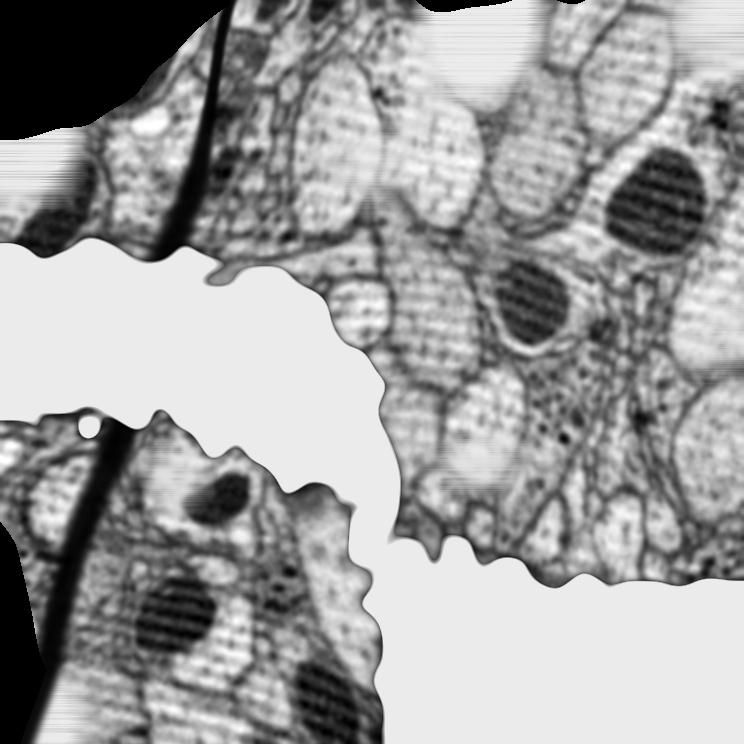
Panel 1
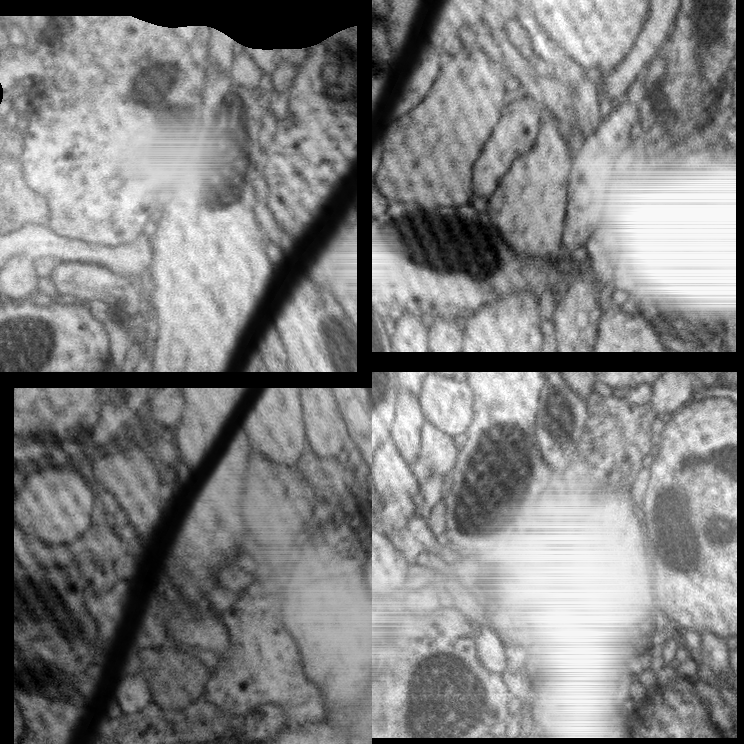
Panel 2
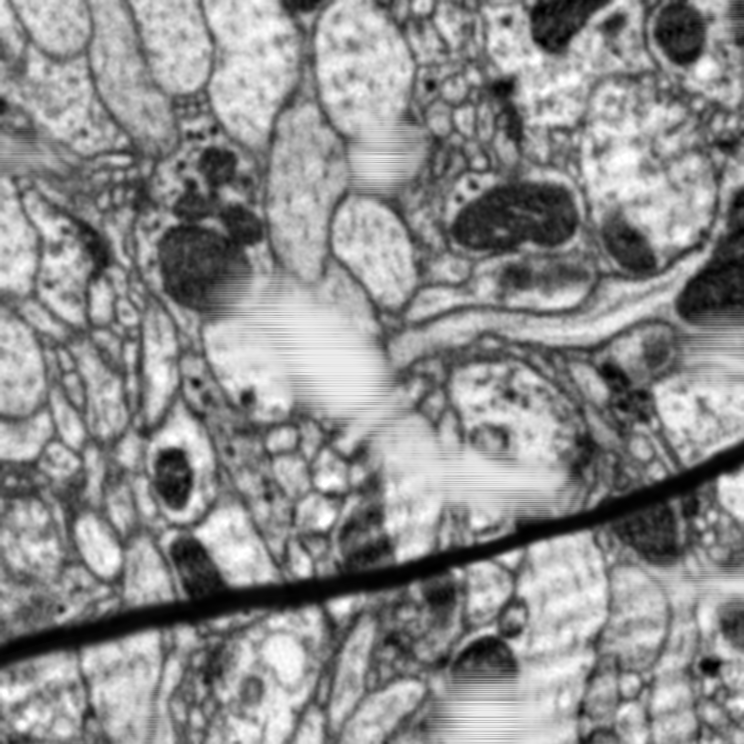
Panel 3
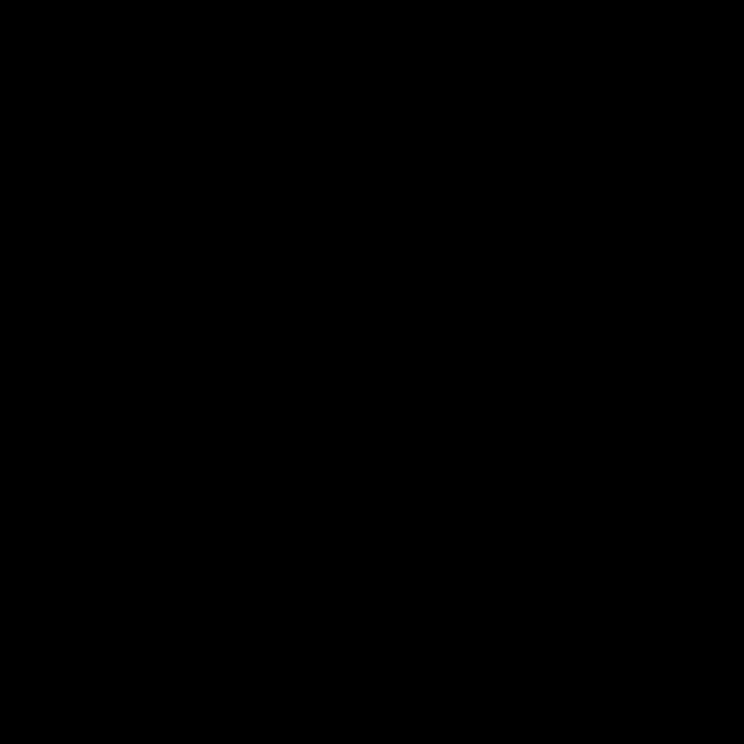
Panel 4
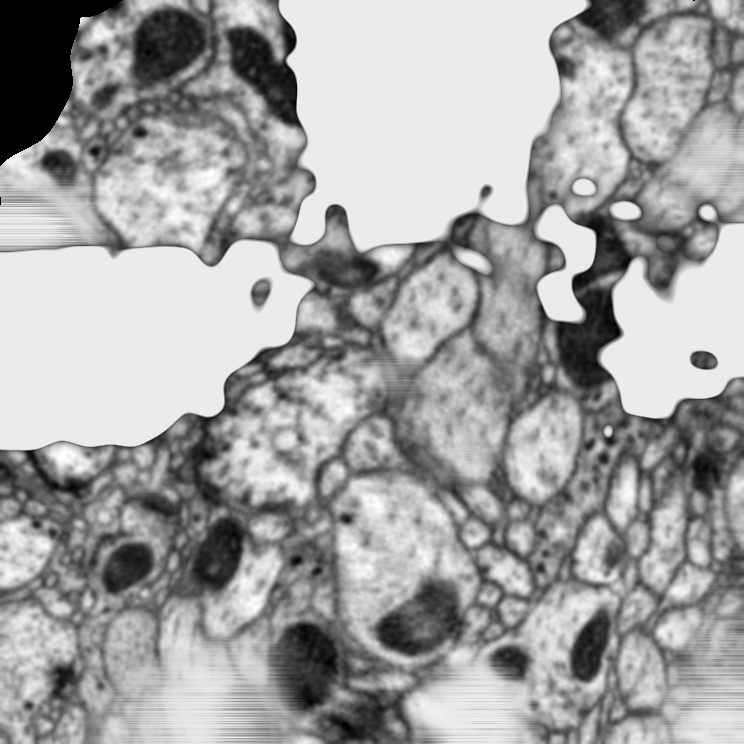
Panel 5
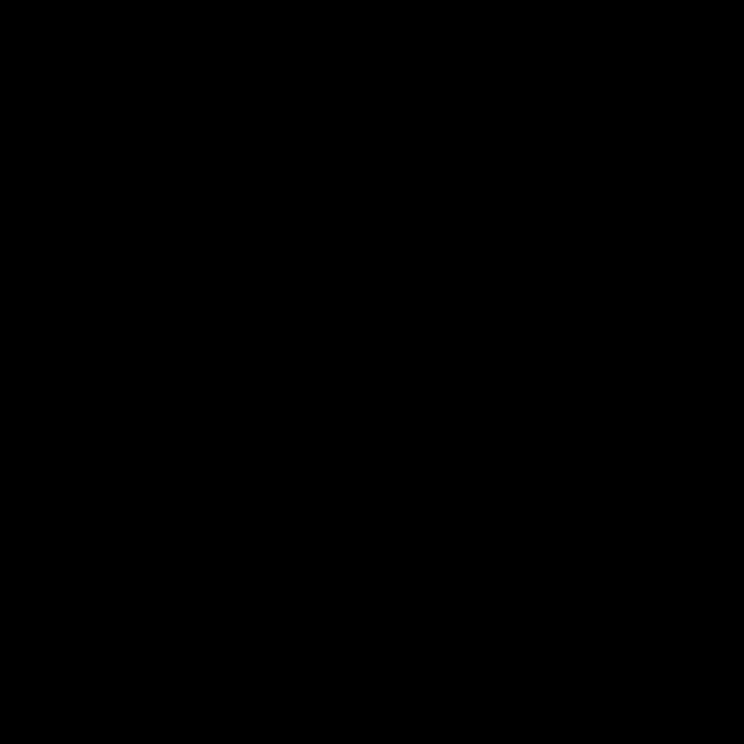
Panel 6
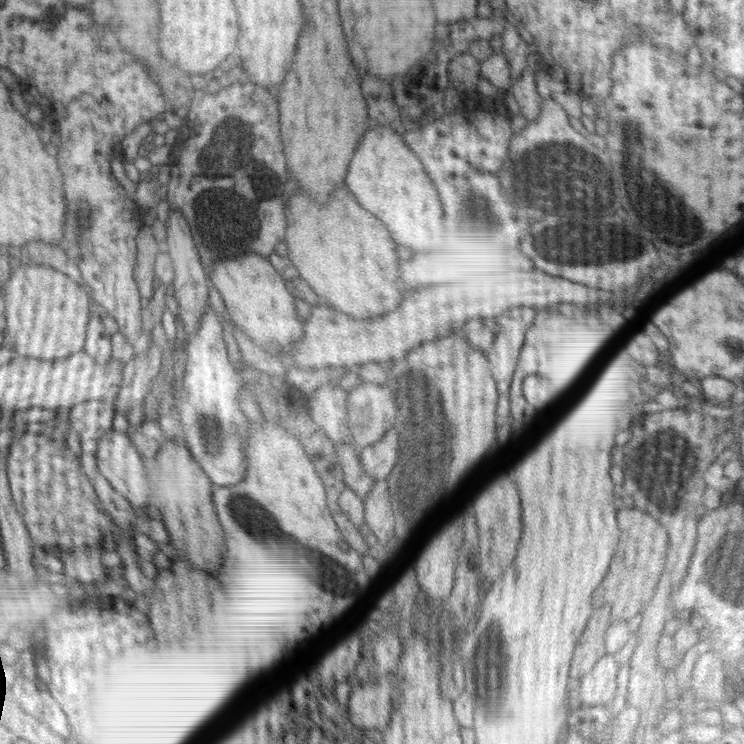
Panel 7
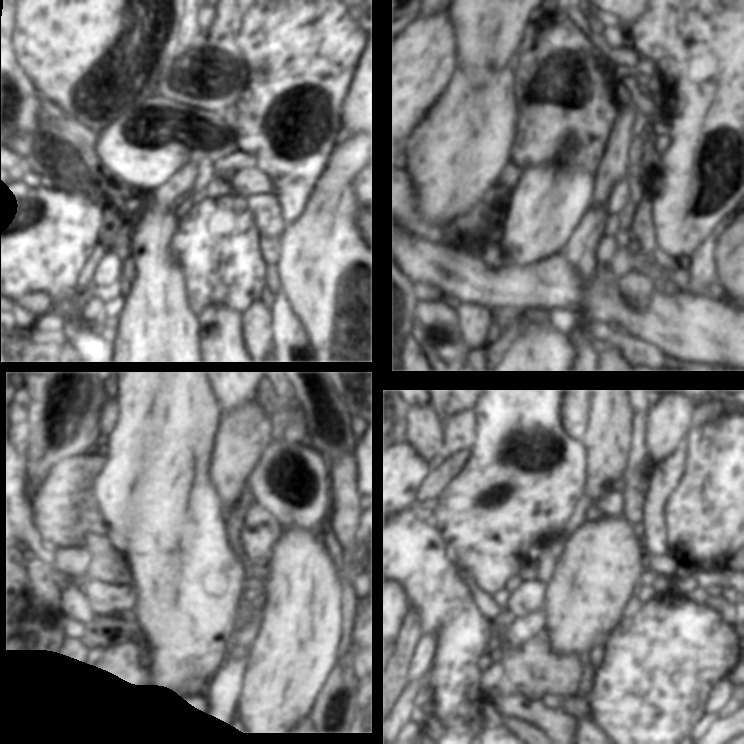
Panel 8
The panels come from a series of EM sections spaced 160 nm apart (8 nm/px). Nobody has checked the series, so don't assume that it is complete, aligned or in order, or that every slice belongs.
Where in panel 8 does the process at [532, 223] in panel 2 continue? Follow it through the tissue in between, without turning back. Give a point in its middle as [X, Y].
[547, 206]

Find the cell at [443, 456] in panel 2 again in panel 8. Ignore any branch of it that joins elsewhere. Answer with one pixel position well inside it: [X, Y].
[460, 431]

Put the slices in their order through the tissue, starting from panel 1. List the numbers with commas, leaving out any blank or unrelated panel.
1, 5, 3, 7, 8, 2

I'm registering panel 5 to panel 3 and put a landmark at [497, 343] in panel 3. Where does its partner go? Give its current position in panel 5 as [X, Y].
[295, 365]

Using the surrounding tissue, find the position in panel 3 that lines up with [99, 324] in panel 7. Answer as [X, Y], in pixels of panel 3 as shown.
[58, 364]

